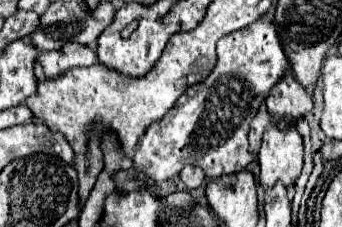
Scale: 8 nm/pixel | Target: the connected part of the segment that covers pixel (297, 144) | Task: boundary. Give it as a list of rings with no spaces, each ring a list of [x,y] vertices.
[[[275,124],[269,126],[263,134],[263,144],[257,158],[261,164],[259,180],[263,186],[271,188],[277,180],[285,186],[293,184],[303,168],[303,140],[297,128],[293,124],[285,130]]]

